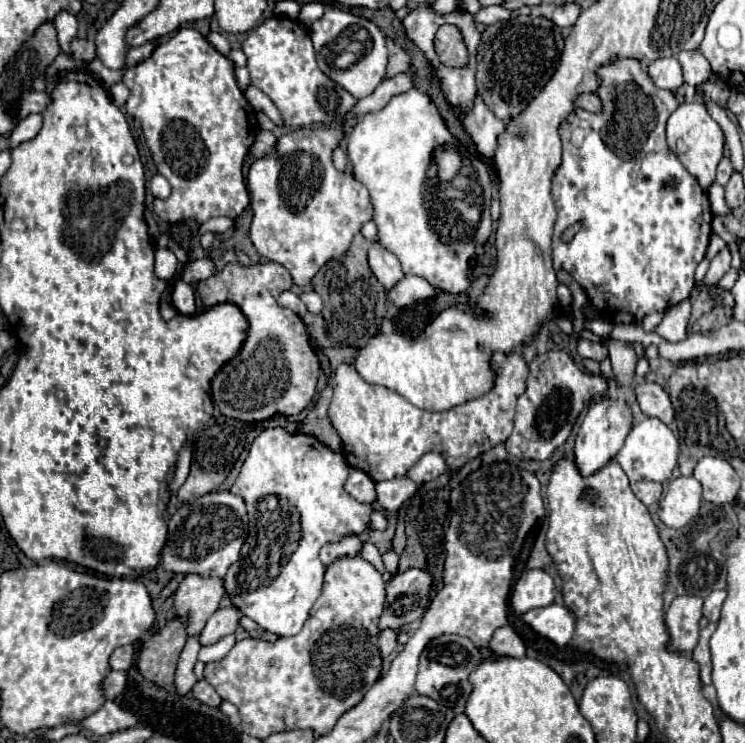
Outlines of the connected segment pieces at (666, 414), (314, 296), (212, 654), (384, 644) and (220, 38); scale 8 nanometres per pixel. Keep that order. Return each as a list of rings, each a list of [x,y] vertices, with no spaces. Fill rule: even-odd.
[[[658,383],[638,385],[636,387],[636,399],[640,403],[640,409],[648,417],[658,417],[664,423],[670,423],[674,419],[674,409],[672,409],[670,397]]]
[[[310,291],[310,293],[302,293],[300,299],[302,299],[302,303],[306,305],[306,309],[308,309],[310,313],[318,313],[318,311],[322,311],[322,299],[320,299],[318,293],[314,293],[314,291]]]
[[[228,635],[228,637],[224,637],[224,639],[220,639],[218,643],[210,645],[210,647],[202,647],[198,659],[200,659],[202,663],[220,661],[220,659],[226,657],[226,653],[228,653],[232,647],[234,647],[234,635]]]
[[[384,629],[384,631],[380,633],[380,653],[382,653],[382,657],[390,655],[396,645],[398,645],[398,635],[396,635],[396,631],[394,631],[394,629]]]
[[[210,31],[206,38],[217,51],[222,53],[224,56],[229,55],[231,47],[222,34]]]

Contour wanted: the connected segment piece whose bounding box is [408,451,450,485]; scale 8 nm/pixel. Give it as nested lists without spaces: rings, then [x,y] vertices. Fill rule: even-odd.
[[[434,451],[434,453],[426,453],[426,455],[408,471],[408,475],[410,475],[410,479],[418,479],[418,483],[422,485],[422,483],[432,481],[432,479],[436,479],[438,475],[448,473],[448,471],[450,471],[450,469],[448,469],[448,463],[446,463],[444,455]]]

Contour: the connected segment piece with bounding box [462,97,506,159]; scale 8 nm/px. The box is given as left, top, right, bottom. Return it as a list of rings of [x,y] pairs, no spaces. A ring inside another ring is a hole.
[[[476,97],[474,107],[472,107],[472,111],[466,113],[466,117],[462,119],[462,125],[468,131],[468,135],[472,137],[472,141],[476,143],[478,151],[486,159],[492,159],[498,149],[498,137],[500,137],[500,133],[504,133],[506,123],[502,119],[498,119],[486,107],[486,103],[482,103],[482,97]]]

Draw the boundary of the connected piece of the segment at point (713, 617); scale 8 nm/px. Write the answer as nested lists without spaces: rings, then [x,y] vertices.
[[[726,589],[712,591],[704,601],[704,617],[710,619],[712,623],[716,623],[720,619],[720,609],[722,609],[724,599],[726,599]]]

